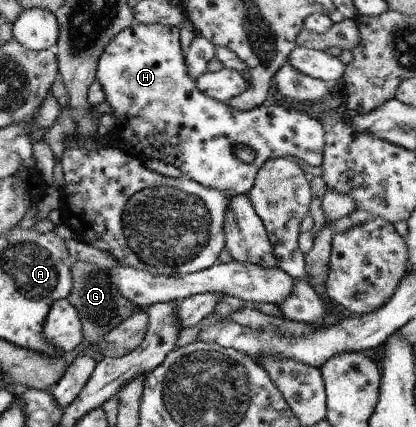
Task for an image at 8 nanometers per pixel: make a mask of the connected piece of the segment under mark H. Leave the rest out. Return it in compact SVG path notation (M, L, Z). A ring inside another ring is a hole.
M134 23L121 31L108 43L97 63L96 80L106 93L106 101L116 117L116 129L112 132L119 149L138 157L141 161L158 159L175 165L188 179L194 179L208 189L219 189L227 193L248 193L254 185L256 174L268 159L302 159L312 167L322 165L325 146L324 127L311 113L284 107L282 104L263 105L250 111L232 111L228 102L216 101L204 95L186 65L180 46L179 27L168 24ZM248 145L255 154L252 163L244 163L236 157L236 147Z

